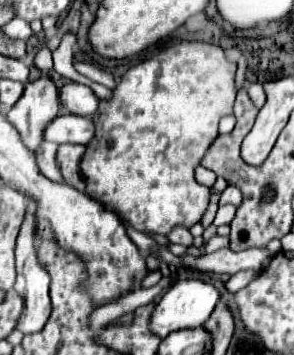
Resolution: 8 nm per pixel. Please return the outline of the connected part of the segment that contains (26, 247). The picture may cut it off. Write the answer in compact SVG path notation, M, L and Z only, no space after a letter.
M28 201L28 215L24 219L24 225L20 229L20 235L18 235L18 243L16 243L16 271L18 271L18 279L16 279L16 291L24 297L24 311L16 323L16 329L22 331L22 333L36 333L40 331L48 317L50 317L50 297L48 297L48 285L50 285L50 277L48 273L42 269L42 265L38 263L38 257L36 257L36 249L38 249L38 243L36 243L36 225L34 225L34 209L36 205L32 201Z

